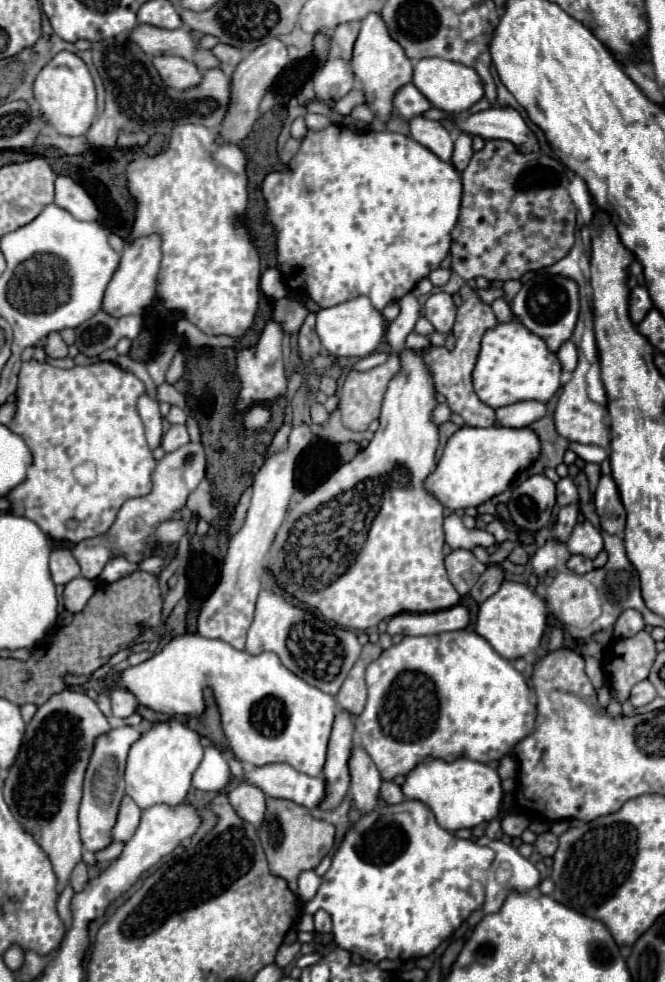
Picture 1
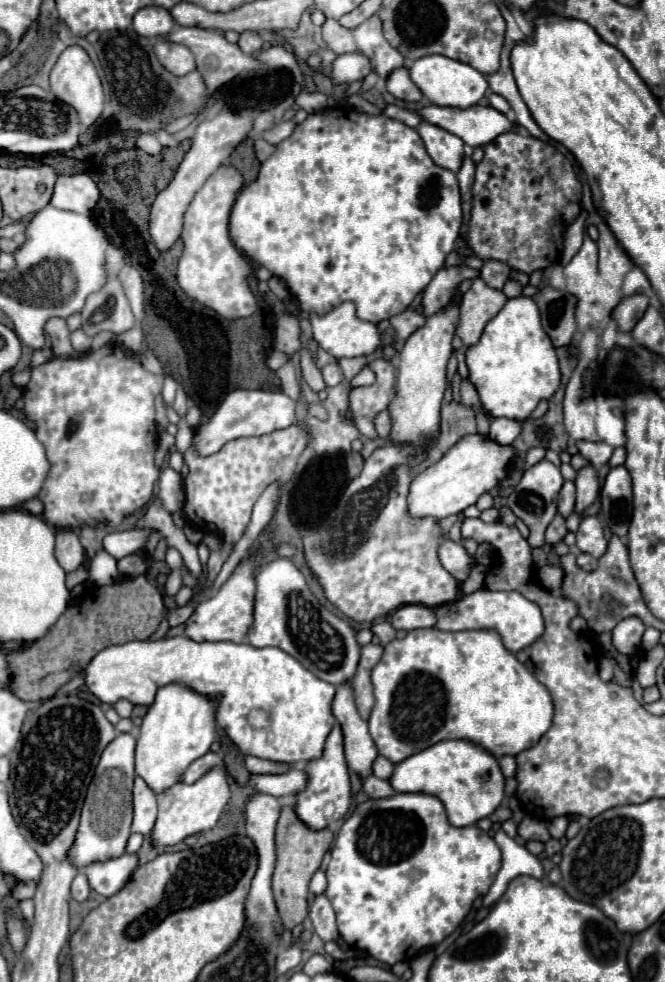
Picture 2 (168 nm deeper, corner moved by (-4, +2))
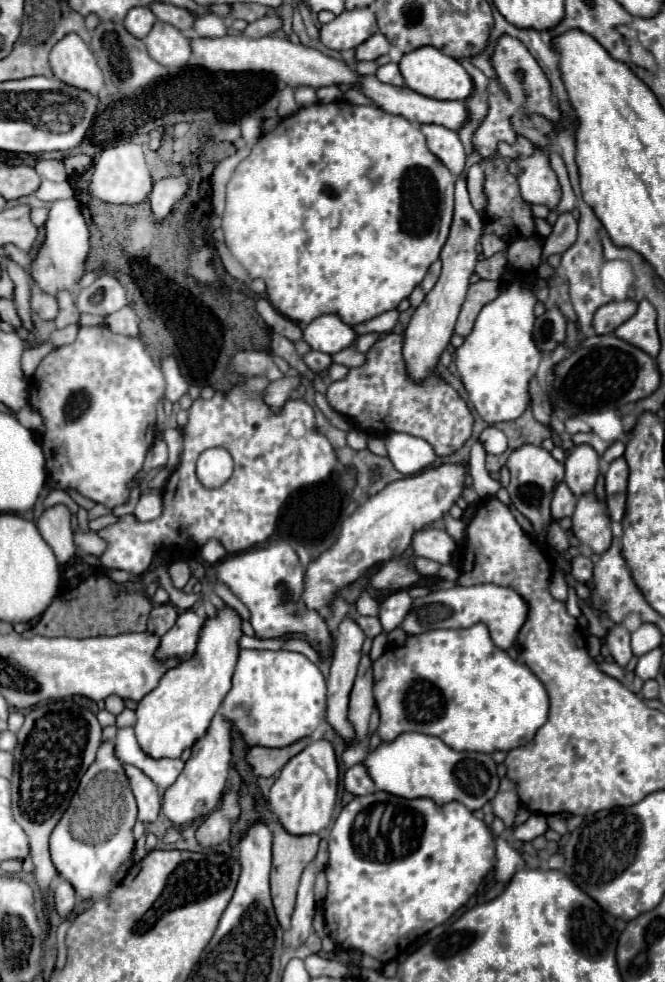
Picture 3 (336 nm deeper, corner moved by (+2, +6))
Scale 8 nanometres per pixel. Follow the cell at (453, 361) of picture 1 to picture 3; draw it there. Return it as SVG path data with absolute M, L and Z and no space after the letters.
M478 281L478 283L472 283L470 289L468 289L468 295L466 295L466 301L462 305L462 311L460 311L460 317L456 321L456 329L454 333L466 337L472 327L474 327L474 321L480 313L480 309L490 303L492 299L496 299L498 295L498 281Z

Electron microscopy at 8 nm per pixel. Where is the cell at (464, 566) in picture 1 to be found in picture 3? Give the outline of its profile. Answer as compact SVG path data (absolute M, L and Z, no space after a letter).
M426 527L426 529L420 529L414 533L412 549L414 549L414 555L418 555L418 557L426 557L426 559L446 565L452 561L456 541L446 531Z

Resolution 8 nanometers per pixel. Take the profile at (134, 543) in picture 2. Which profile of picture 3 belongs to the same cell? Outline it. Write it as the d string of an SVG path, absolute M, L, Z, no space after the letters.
M76 531L76 533L74 533L74 543L76 543L76 547L82 549L84 553L96 555L96 557L100 557L100 555L104 553L104 549L106 549L106 543L104 543L96 533L92 533L92 531L86 531L86 533Z

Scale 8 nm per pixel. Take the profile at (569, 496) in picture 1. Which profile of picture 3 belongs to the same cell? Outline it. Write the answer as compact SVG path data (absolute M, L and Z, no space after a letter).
M566 483L558 485L558 489L554 493L554 499L552 499L552 519L558 521L562 517L570 517L574 513L574 507L576 507L574 493L570 493Z

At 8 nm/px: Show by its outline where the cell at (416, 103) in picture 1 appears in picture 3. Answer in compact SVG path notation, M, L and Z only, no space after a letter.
M396 63L382 65L382 67L378 69L376 77L378 77L380 81L384 81L384 83L390 83L390 85L398 85L398 87L402 87L402 85L404 85L404 79L402 79L400 69L398 69L398 65L396 65Z

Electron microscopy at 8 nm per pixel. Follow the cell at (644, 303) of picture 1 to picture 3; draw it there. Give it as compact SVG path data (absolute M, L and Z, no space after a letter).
M612 301L608 305L602 305L592 319L592 327L596 335L612 333L618 325L622 325L626 319L630 319L636 313L634 301Z

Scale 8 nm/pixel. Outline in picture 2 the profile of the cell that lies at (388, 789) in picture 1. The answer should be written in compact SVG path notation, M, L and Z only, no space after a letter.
M372 775L372 777L364 779L364 793L372 799L382 799L382 797L392 797L394 789L388 781L382 781L382 779Z

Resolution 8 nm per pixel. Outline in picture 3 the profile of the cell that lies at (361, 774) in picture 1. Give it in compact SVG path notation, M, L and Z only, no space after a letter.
M344 617L338 625L336 649L334 649L334 659L330 665L330 675L328 675L328 713L326 713L326 719L348 745L352 745L352 741L354 741L354 729L348 721L348 699L350 699L354 677L356 677L356 667L358 667L360 657L362 657L364 639L366 639L366 635L360 629L360 625L352 617Z

